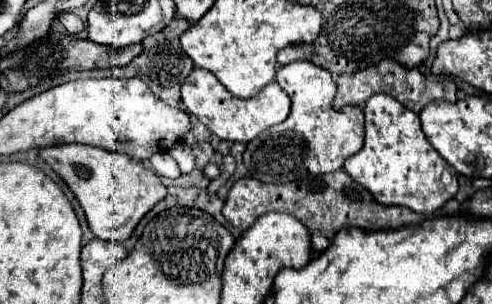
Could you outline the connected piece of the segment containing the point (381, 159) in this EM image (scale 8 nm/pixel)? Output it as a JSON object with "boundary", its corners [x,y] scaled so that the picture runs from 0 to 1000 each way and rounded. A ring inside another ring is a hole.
{"boundary":[[[756,313],[740,345],[740,385],[740,484],[703,523],[699,556],[707,576],[744,615],[776,674],[821,674],[858,707],[878,707],[898,688],[898,674],[927,641],[929,572],[870,470],[850,378],[793,313]],[[904,556],[923,579],[913,605],[919,615],[902,615],[894,595],[894,576]]]}

